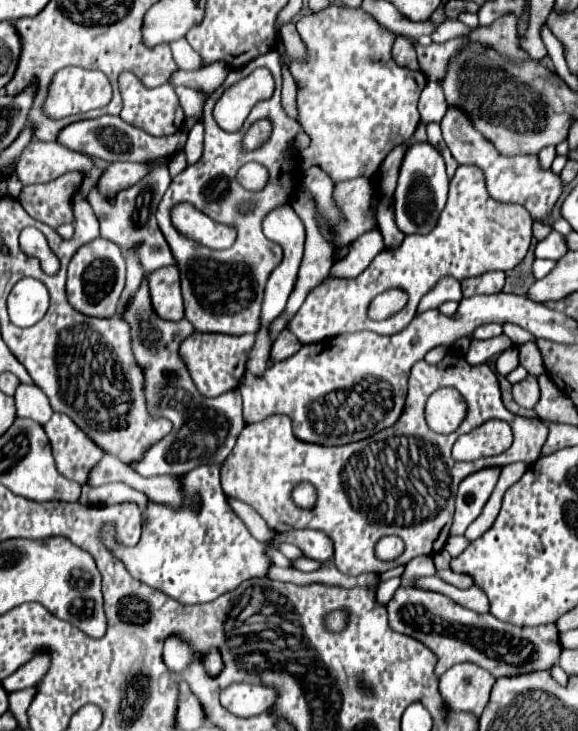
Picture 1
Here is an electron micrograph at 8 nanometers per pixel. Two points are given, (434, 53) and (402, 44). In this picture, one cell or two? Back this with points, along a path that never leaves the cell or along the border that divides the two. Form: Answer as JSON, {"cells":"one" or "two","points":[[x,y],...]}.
{"cells":"two","points":[[412,39],[412,45],[417,51],[417,58],[419,60],[420,70]]}

